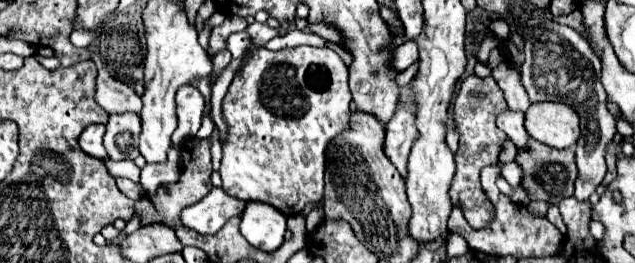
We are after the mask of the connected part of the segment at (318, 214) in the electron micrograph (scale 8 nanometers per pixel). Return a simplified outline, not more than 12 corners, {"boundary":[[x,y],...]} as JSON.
{"boundary":[[323,207],[313,209],[306,216],[306,229],[315,231],[324,218]]}

